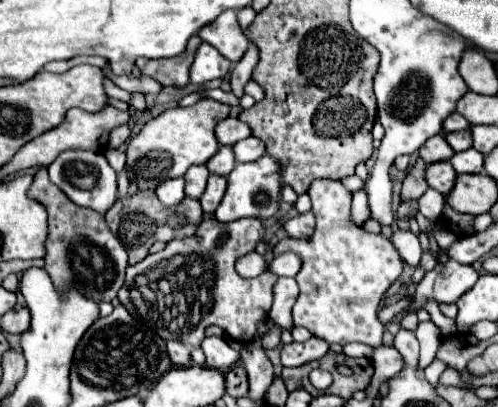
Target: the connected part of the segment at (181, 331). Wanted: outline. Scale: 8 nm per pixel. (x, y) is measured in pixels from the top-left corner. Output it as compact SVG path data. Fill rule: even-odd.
M206 219L206 221L202 221L202 225L198 227L198 231L196 231L192 237L174 239L174 241L170 241L162 251L158 251L158 253L154 253L154 255L148 255L144 261L140 261L140 263L136 263L136 265L128 265L128 267L126 267L126 283L124 283L122 289L118 291L118 299L120 299L120 303L122 303L126 309L130 309L130 315L132 315L132 311L134 311L136 317L138 317L142 323L146 323L148 327L152 325L152 329L154 329L164 341L176 339L176 341L180 341L180 343L184 343L184 345L200 347L200 343L202 343L202 339L204 339L206 327L208 327L208 325L218 325L218 327L222 327L232 339L236 339L236 341L240 341L240 343L248 343L248 341L252 341L252 337L254 337L254 333L256 333L258 321L262 321L262 319L268 317L268 311L270 311L270 307L272 307L272 287L274 287L278 276L262 275L261 277L244 279L244 277L240 277L240 275L236 273L234 263L236 263L236 259L240 259L242 255L252 253L252 251L256 249L256 245L262 241L262 237L264 237L264 227L262 227L262 223L256 221L256 219L238 219L238 221L232 221L232 223L220 223L220 221L216 221L216 219Z

